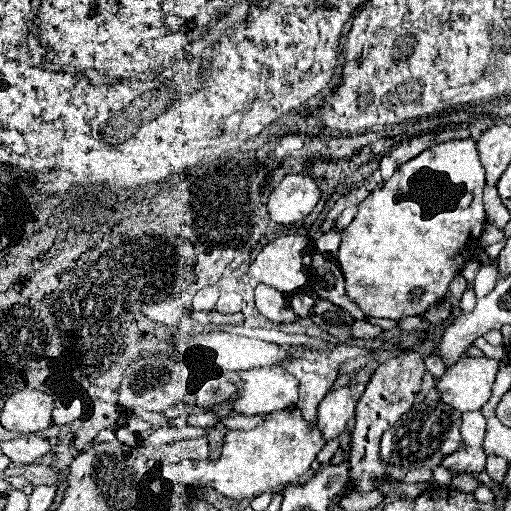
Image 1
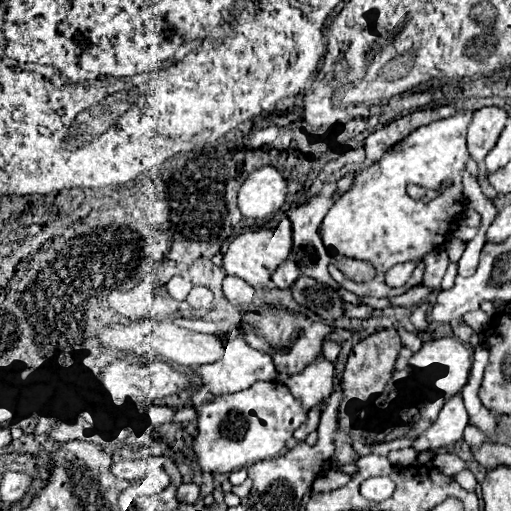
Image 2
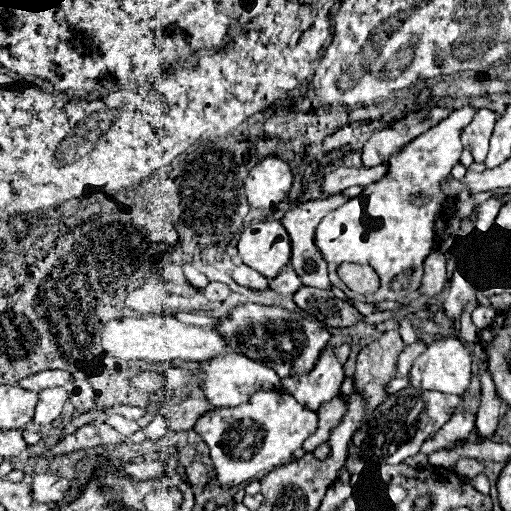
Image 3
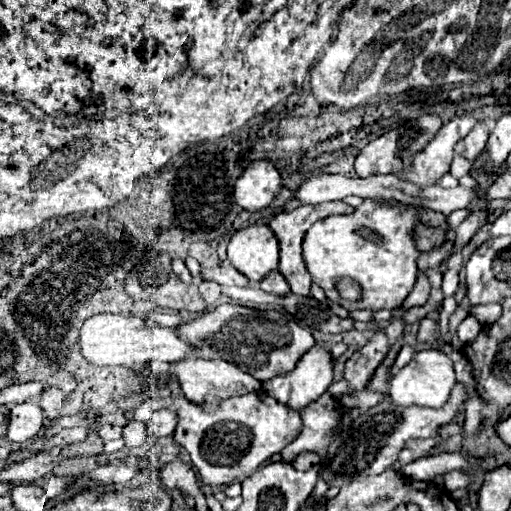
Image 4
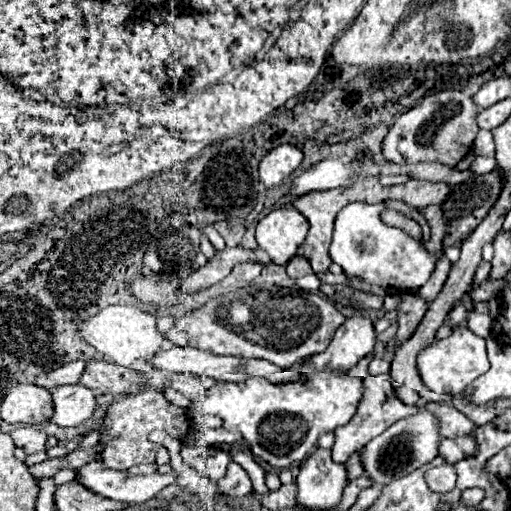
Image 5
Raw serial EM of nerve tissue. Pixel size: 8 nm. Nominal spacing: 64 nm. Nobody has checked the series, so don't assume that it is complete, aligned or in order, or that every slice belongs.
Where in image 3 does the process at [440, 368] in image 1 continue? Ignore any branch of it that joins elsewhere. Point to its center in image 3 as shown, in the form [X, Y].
[409, 336]

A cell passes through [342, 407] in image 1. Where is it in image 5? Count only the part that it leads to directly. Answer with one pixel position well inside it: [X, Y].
[355, 339]

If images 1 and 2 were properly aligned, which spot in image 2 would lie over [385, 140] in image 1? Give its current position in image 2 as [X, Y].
[370, 120]

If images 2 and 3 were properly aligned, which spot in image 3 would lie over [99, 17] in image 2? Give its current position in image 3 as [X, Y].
[98, 19]

